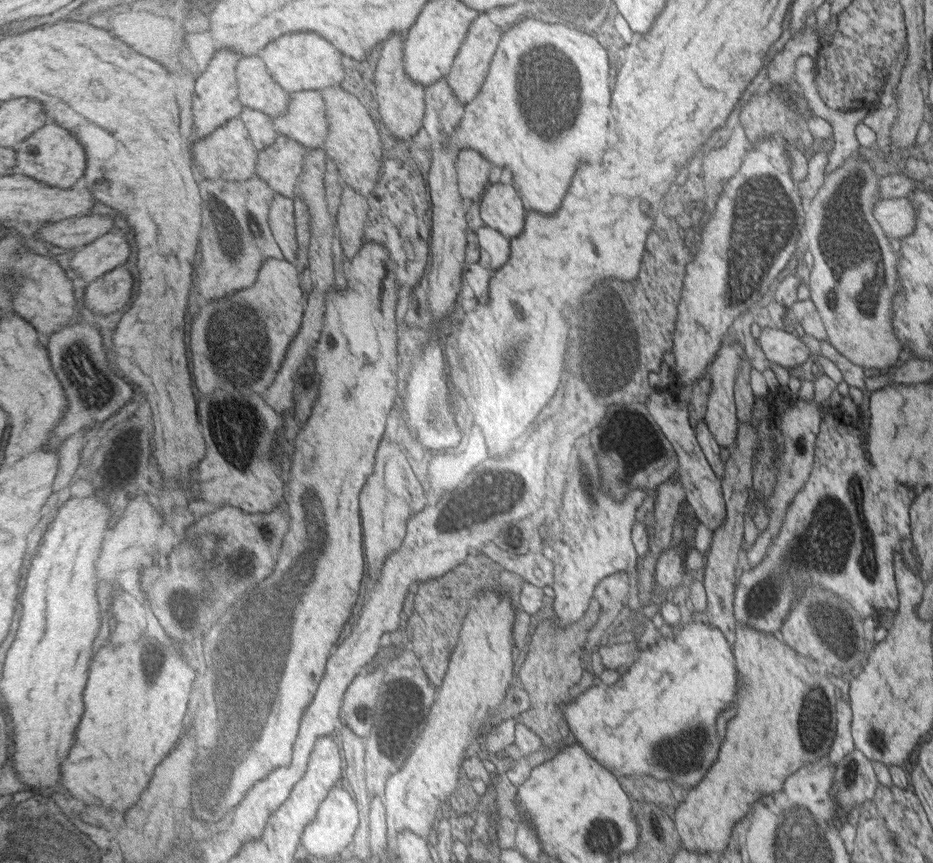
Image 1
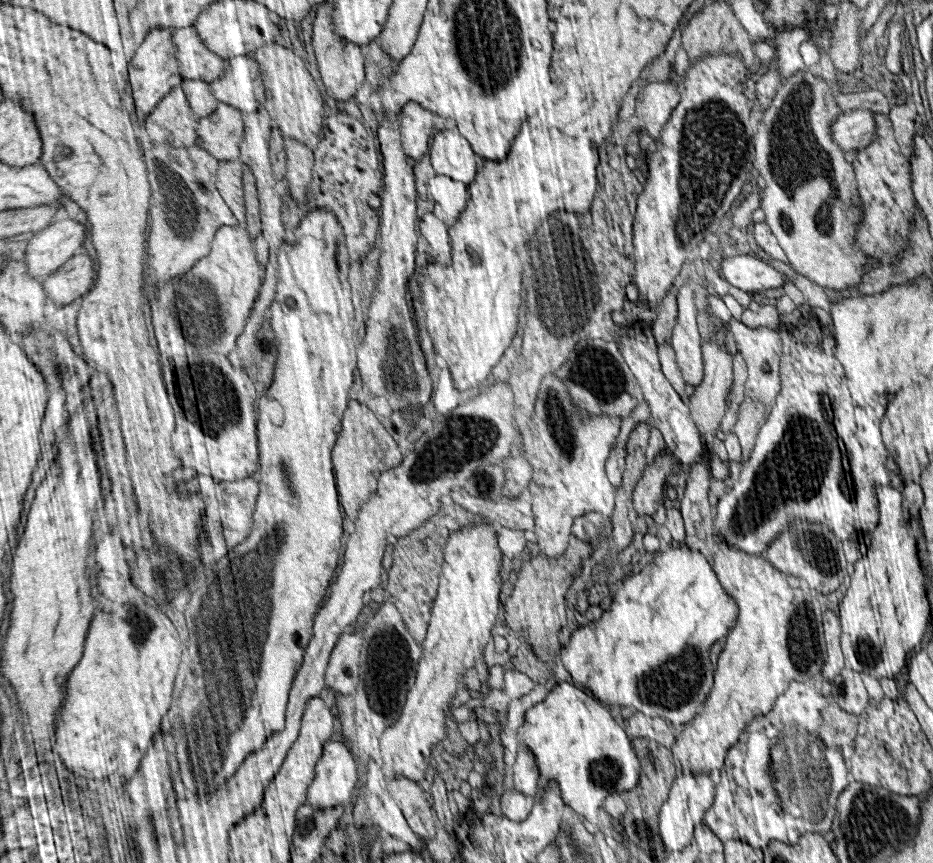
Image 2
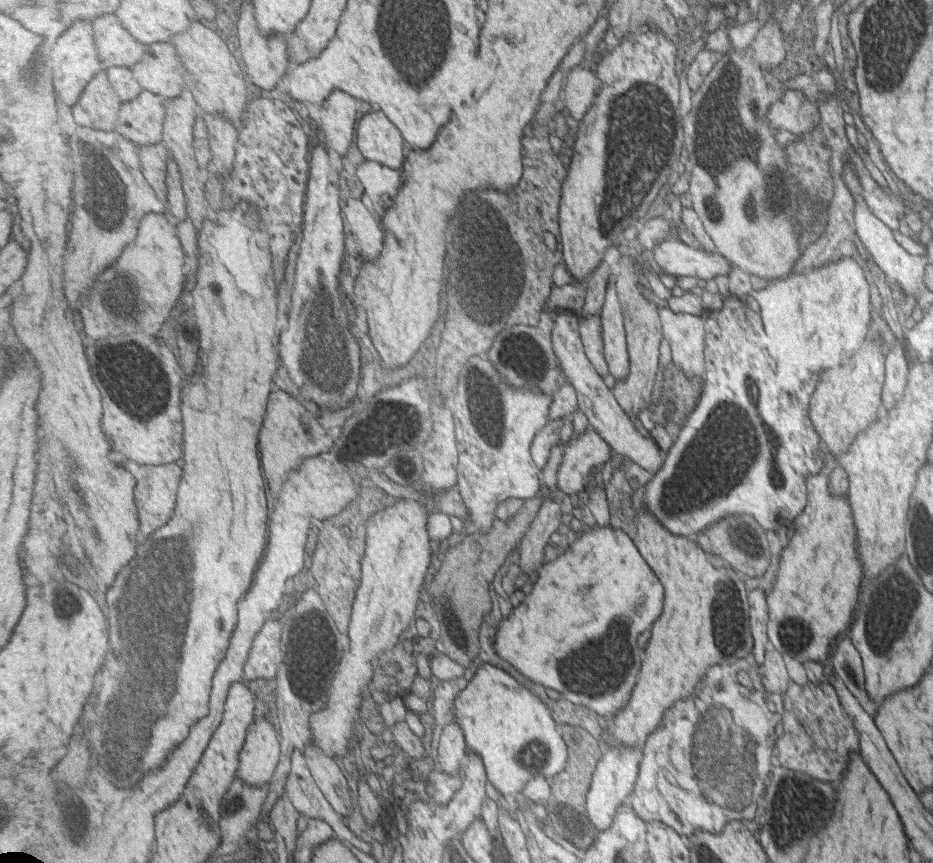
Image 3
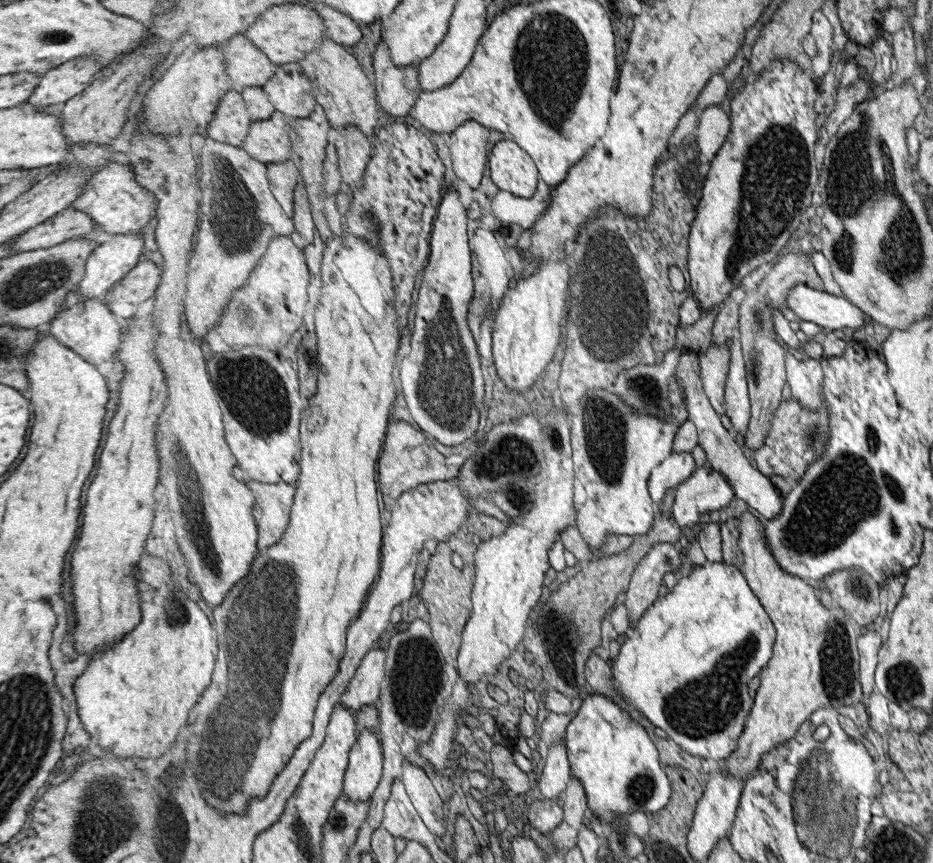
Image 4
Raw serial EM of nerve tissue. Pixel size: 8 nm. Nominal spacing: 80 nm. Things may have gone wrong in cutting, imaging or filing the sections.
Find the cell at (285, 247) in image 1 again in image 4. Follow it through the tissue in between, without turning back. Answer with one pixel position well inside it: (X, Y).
(284, 177)

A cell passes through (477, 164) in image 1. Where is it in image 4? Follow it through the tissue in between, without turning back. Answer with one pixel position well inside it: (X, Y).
(468, 146)

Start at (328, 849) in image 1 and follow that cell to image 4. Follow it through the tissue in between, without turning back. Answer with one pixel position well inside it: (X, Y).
(367, 764)

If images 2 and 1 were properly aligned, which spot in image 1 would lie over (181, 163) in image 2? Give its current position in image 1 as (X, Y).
(228, 191)

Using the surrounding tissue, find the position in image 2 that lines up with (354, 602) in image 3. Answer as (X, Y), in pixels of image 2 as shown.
(426, 614)

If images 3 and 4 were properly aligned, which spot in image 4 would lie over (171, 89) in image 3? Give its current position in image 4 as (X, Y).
(310, 112)

